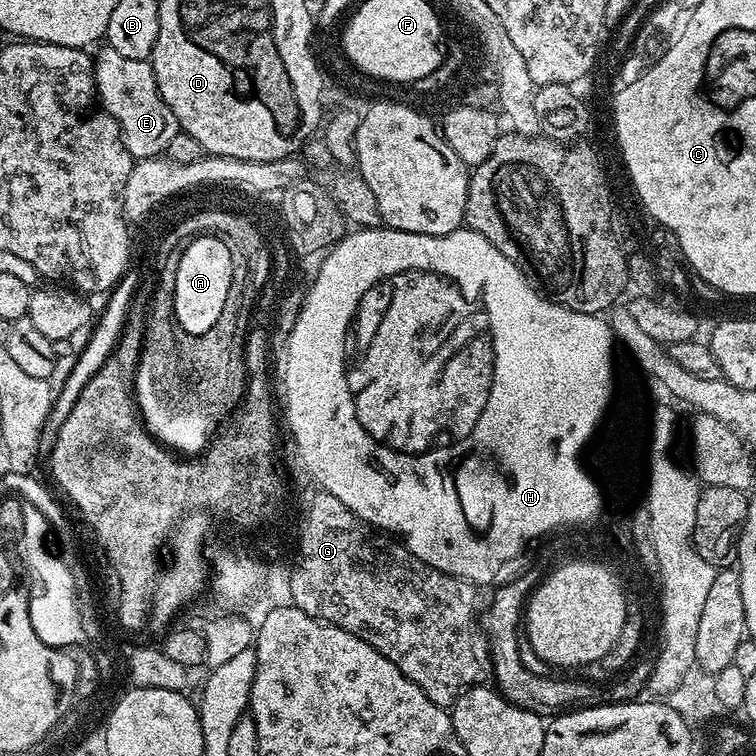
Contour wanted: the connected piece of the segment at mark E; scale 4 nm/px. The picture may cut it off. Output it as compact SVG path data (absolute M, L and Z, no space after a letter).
M107 46L101 48L101 52L94 56L96 93L104 111L118 122L120 136L124 139L124 151L131 154L133 161L167 153L170 138L180 131L180 123L158 90L151 63L148 60L122 58L118 50Z

